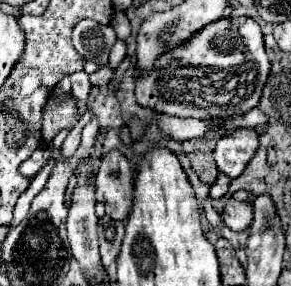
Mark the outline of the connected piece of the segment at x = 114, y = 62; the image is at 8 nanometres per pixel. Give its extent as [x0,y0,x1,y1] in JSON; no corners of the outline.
[108,40,126,69]

